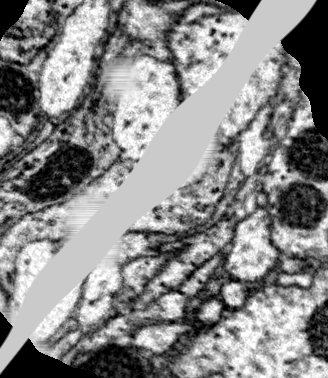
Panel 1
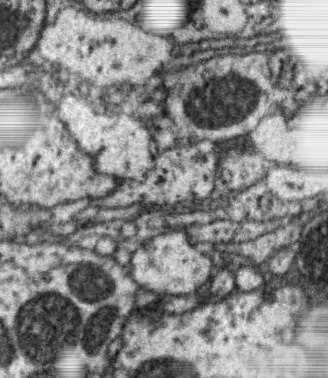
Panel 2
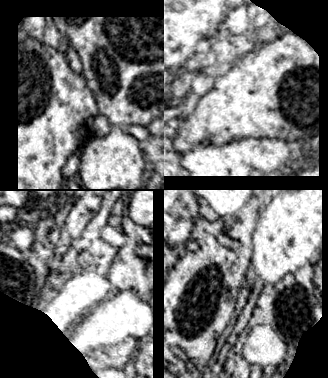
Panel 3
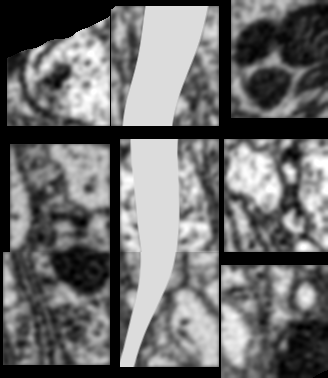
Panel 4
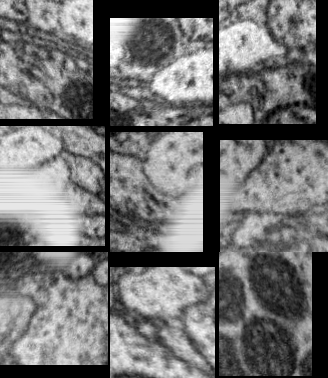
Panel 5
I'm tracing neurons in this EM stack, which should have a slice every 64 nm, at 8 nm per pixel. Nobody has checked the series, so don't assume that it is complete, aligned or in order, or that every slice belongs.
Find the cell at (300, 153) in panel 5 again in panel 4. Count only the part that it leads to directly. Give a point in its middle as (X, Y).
(75, 75)

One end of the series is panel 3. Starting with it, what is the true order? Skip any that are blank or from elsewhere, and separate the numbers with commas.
3, 2, 4, 5, 1

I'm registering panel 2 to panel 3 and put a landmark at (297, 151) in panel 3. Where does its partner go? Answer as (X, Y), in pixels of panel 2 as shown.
(58, 87)

